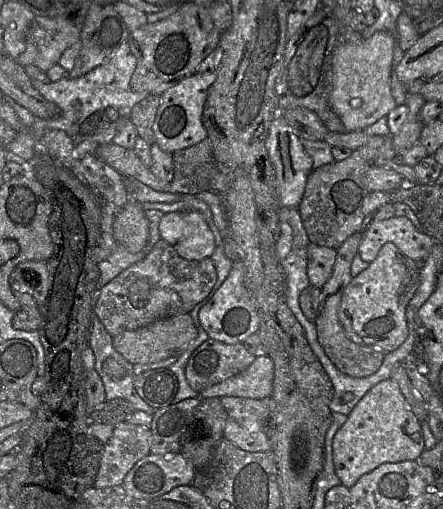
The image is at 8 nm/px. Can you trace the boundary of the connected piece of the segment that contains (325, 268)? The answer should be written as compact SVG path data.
M309 242L307 247L307 276L310 285L322 288L330 278L337 249Z

